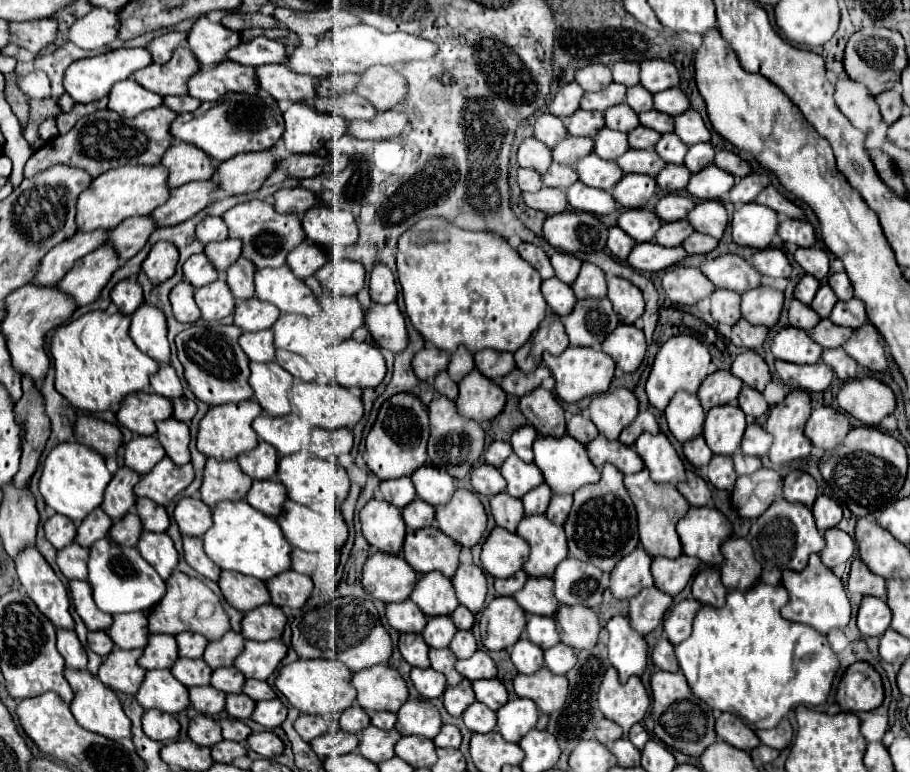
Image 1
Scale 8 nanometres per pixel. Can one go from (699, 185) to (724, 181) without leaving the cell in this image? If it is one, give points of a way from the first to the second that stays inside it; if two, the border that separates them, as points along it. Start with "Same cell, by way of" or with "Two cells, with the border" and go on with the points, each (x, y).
Same cell, by way of (711, 182)

